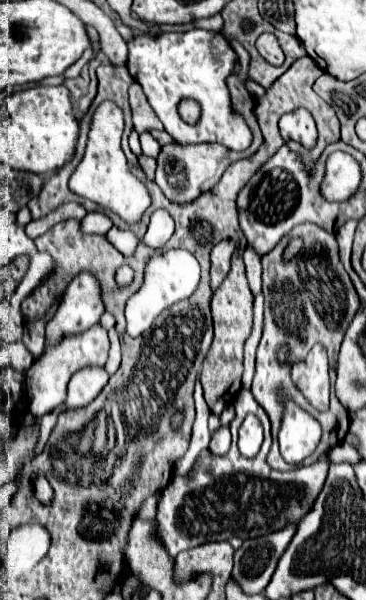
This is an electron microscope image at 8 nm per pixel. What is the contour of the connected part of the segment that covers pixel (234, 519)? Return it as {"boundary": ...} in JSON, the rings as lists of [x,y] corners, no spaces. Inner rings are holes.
{"boundary":[[[242,388],[234,400],[236,418],[230,424],[232,448],[226,456],[214,456],[212,452],[202,452],[194,462],[188,476],[174,476],[162,490],[162,500],[158,504],[154,534],[164,544],[170,558],[178,552],[196,548],[206,542],[222,542],[238,536],[242,540],[268,534],[272,530],[284,528],[288,522],[300,522],[300,518],[312,508],[316,494],[320,494],[328,472],[328,454],[320,456],[318,462],[310,466],[296,468],[294,472],[276,472],[266,464],[266,454],[270,450],[270,422],[262,406],[256,404],[252,392]],[[246,414],[256,414],[262,418],[264,444],[256,458],[244,458],[236,448],[238,428]]]}

